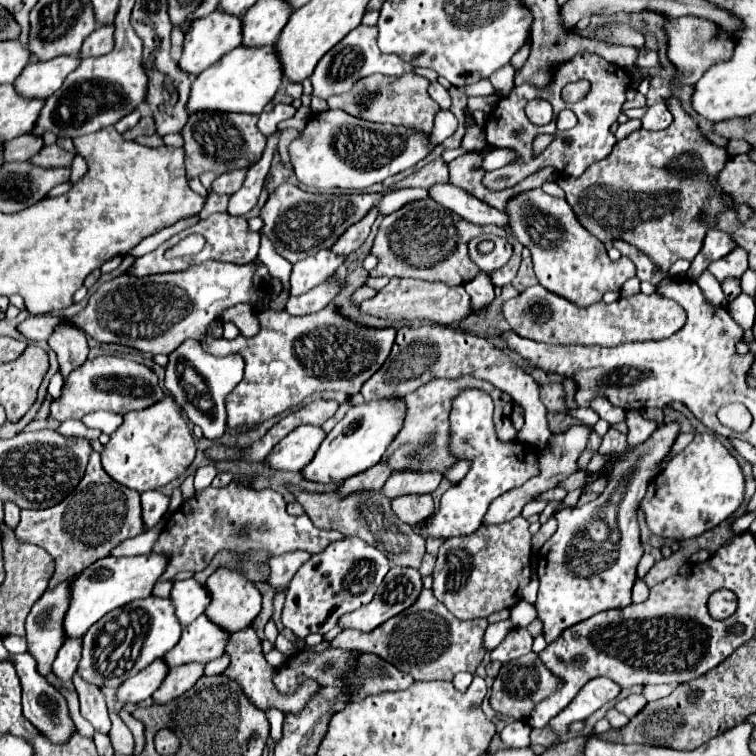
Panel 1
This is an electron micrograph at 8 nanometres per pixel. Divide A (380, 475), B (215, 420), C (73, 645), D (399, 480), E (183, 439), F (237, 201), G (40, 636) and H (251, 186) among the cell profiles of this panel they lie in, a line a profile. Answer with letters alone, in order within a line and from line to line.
A
B
C
D
E
F H
G

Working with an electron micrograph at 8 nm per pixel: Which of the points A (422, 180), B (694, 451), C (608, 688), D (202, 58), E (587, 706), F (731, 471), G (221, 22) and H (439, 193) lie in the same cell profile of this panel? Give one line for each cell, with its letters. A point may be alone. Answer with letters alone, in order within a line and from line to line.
A
B F
C E
D G
H

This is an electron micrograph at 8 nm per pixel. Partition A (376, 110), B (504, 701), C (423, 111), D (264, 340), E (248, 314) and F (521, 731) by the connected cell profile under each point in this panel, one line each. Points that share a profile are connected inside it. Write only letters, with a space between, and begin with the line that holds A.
A C
B
D
E
F

